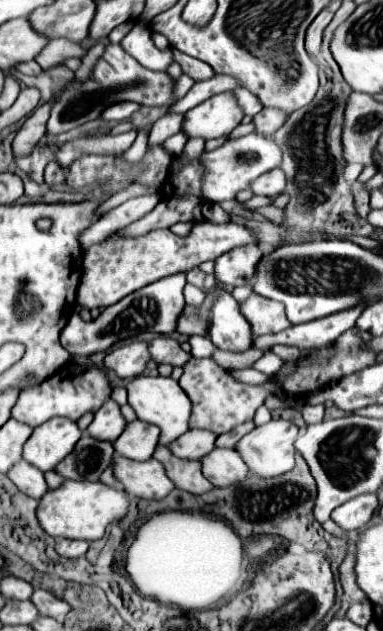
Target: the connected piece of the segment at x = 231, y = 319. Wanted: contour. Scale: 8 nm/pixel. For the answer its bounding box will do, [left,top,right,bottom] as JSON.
[207,288,251,352]

